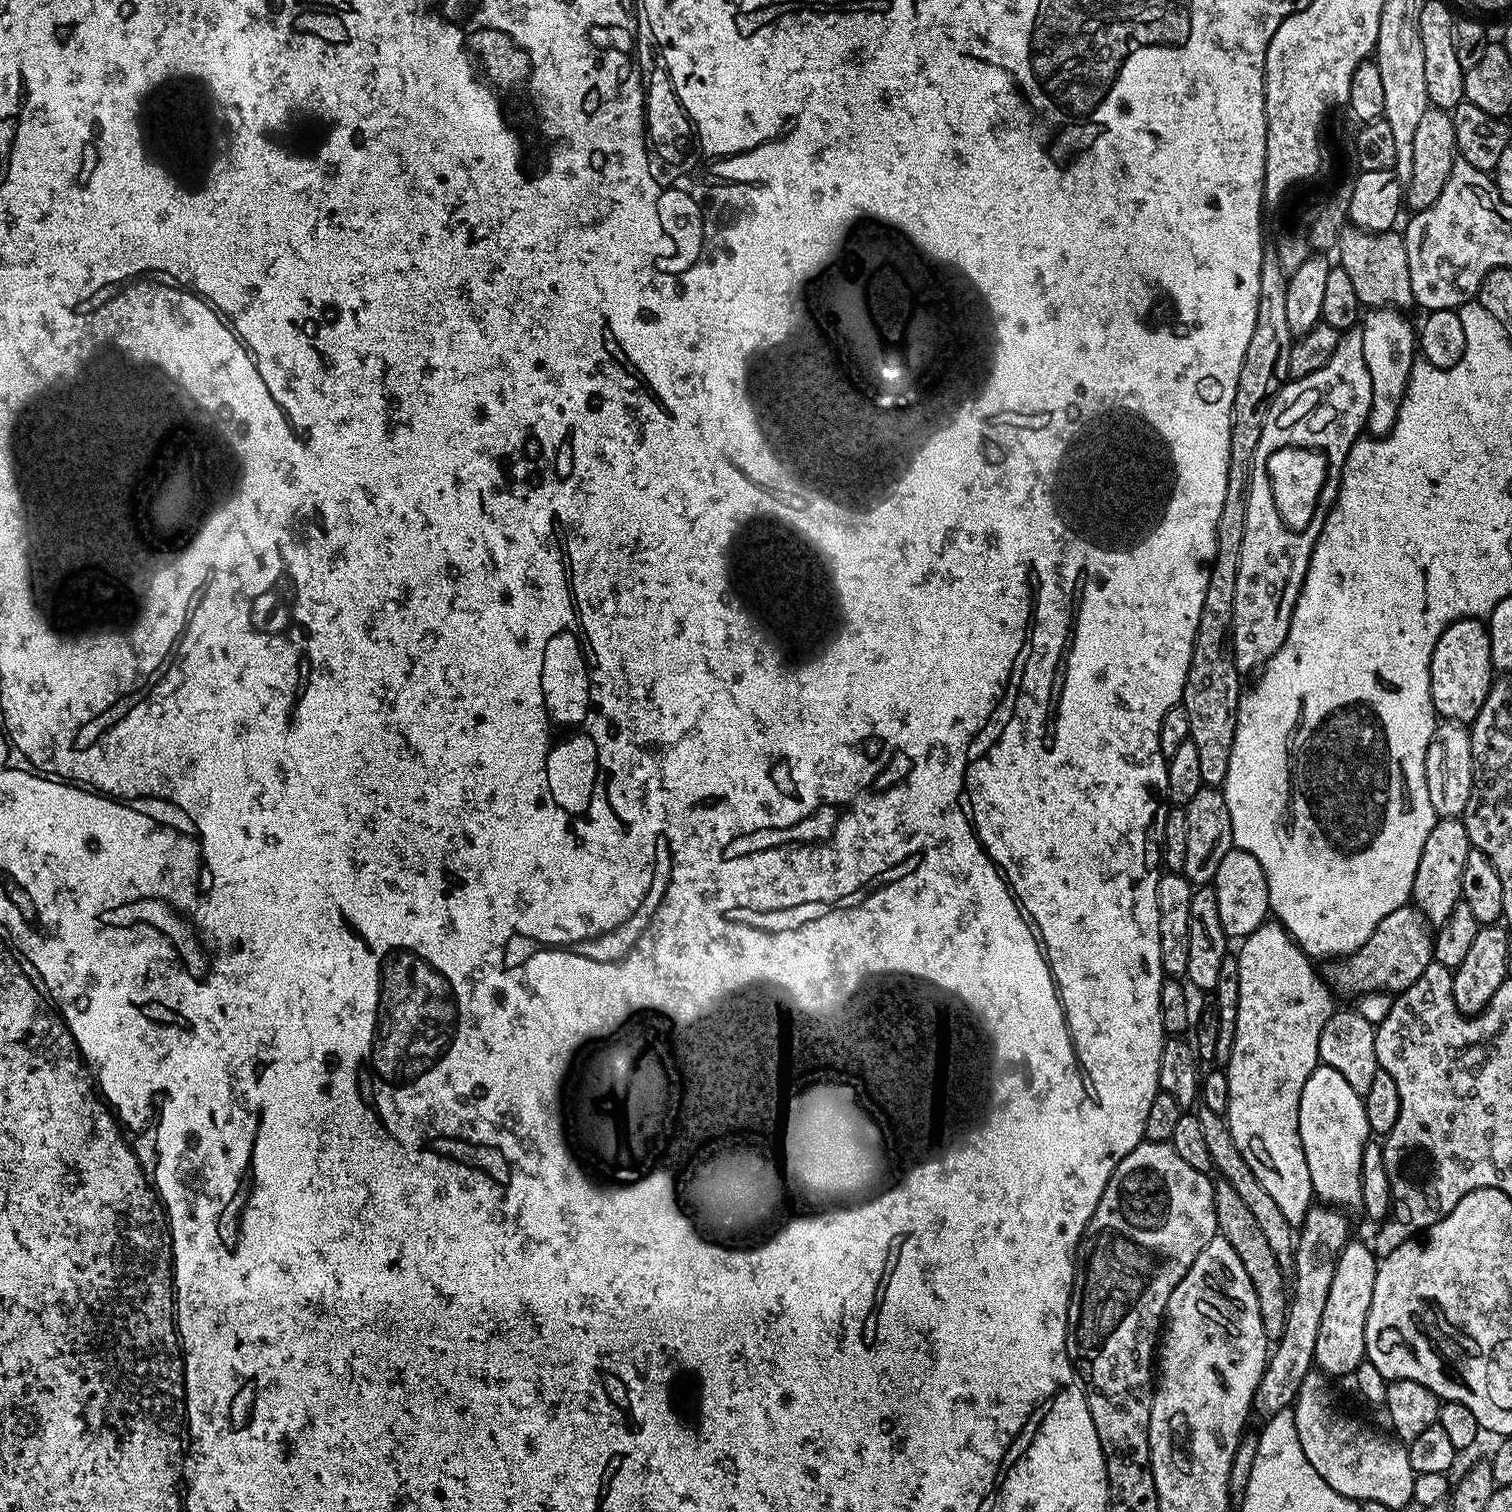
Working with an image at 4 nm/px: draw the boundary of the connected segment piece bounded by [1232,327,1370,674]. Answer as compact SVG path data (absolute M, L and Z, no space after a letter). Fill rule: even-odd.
M1359 327L1349 328L1341 335L1334 355L1330 357L1330 362L1326 362L1326 366L1322 366L1322 370L1314 370L1314 374L1306 374L1306 378L1289 380L1272 399L1262 438L1258 438L1252 477L1248 480L1246 534L1242 538L1238 582L1234 590L1232 649L1236 668L1242 674L1263 669L1264 663L1280 649L1282 642L1286 642L1290 618L1294 614L1294 606L1298 602L1298 594L1310 566L1310 554L1329 512L1332 511L1332 505L1336 503L1346 454L1350 454L1354 442L1361 439L1369 414L1370 370L1366 370L1366 357L1362 355L1362 334ZM1304 448L1313 448L1316 451L1315 456L1312 456L1313 461L1324 464L1324 502L1306 538L1296 534L1304 526L1292 526L1284 518L1276 500L1274 480L1266 480L1264 470L1264 460L1268 454L1276 456L1286 454L1286 450L1300 452Z

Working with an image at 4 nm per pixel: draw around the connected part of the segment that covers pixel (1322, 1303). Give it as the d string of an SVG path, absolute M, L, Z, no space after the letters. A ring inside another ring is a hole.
M1313 1206L1308 1209L1304 1221L1298 1225L1298 1235L1295 1237L1295 1273L1290 1280L1290 1299L1288 1302L1288 1313L1286 1314L1286 1330L1282 1330L1282 1338L1275 1341L1274 1347L1271 1349L1268 1357L1268 1364L1264 1367L1264 1373L1258 1382L1258 1390L1252 1399L1252 1412L1255 1413L1255 1415L1260 1415L1259 1419L1261 1421L1268 1420L1274 1414L1278 1414L1282 1410L1292 1408L1296 1403L1296 1395L1300 1392L1302 1378L1306 1378L1306 1374L1313 1371L1314 1361L1316 1359L1316 1347L1318 1346L1318 1326L1322 1326L1322 1314L1326 1310L1326 1298L1330 1294L1330 1285L1334 1282L1334 1270L1338 1266L1344 1245L1349 1243L1350 1240L1350 1235L1348 1236L1348 1220L1344 1216L1347 1215L1339 1208L1333 1208L1331 1206Z

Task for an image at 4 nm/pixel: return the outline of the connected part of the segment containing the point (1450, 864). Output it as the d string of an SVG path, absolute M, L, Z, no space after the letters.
M1437 819L1434 830L1430 830L1430 838L1426 838L1426 846L1422 846L1422 858L1418 858L1416 863L1411 899L1411 903L1424 915L1429 925L1439 926L1446 922L1446 918L1450 918L1454 906L1462 898L1462 870L1466 866L1469 851L1468 831L1463 819Z

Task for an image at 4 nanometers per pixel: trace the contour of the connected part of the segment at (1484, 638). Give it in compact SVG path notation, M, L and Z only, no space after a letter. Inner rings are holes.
M1483 619L1455 620L1438 638L1430 658L1430 694L1437 717L1465 726L1471 725L1492 688L1494 669L1490 654L1490 634Z

